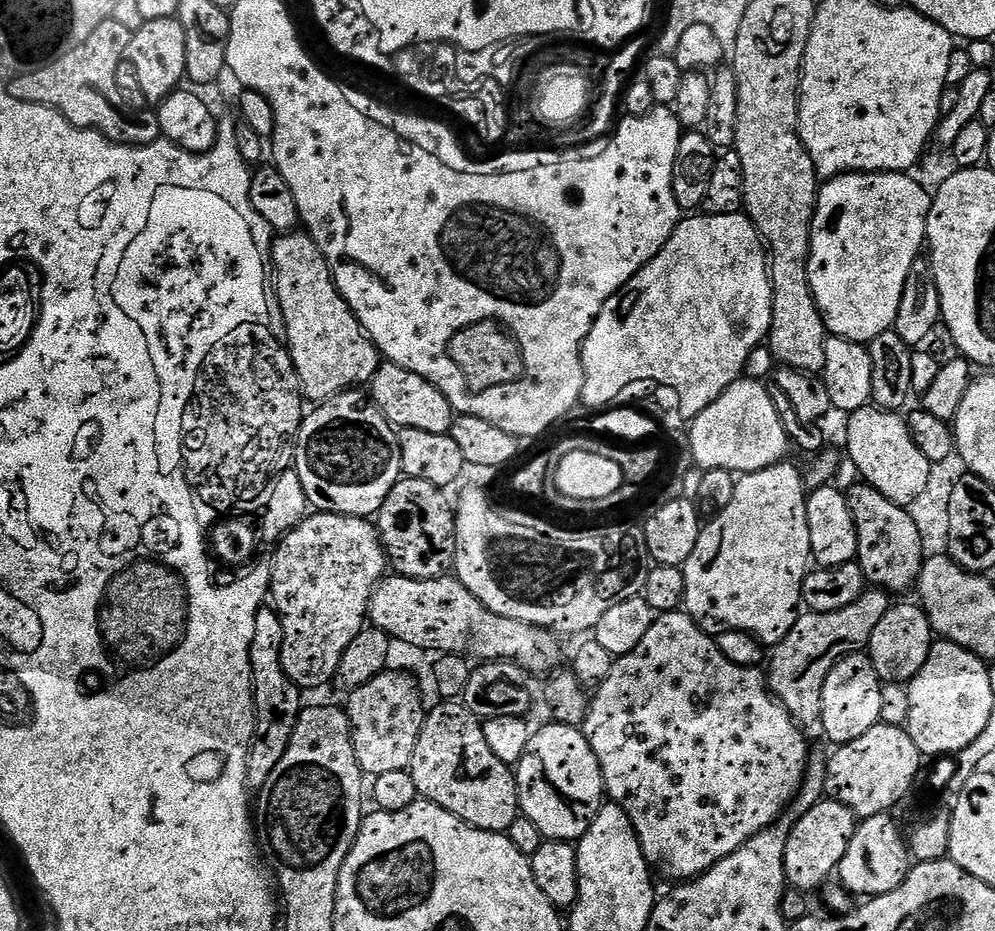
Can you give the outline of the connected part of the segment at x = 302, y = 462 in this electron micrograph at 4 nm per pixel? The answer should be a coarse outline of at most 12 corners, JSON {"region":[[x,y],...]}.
{"region":[[360,390],[303,417],[309,505],[372,518],[400,481],[397,429]]}

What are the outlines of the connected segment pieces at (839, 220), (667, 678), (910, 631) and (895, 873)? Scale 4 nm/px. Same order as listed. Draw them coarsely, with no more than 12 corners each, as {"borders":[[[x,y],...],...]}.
{"borders":[[[903,172],[819,189],[808,277],[825,329],[895,325],[932,196]],[[659,613],[582,731],[649,865],[694,880],[793,807],[805,729]],[[919,603],[896,604],[866,654],[884,684],[907,685],[934,643]],[[891,815],[856,825],[838,869],[853,897],[898,890],[913,866]]]}

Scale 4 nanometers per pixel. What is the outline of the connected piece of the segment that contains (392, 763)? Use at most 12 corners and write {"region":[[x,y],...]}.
{"region":[[386,670],[347,697],[368,778],[411,769],[426,707]]}

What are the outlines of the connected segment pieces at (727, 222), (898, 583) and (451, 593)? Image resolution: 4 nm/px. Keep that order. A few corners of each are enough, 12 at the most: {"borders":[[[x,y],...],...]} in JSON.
{"borders":[[[743,211],[681,219],[592,324],[583,407],[673,384],[692,420],[772,329]],[[856,482],[846,495],[865,581],[889,594],[926,557],[907,507]],[[452,574],[389,575],[371,627],[435,654],[555,669],[557,637]]]}

